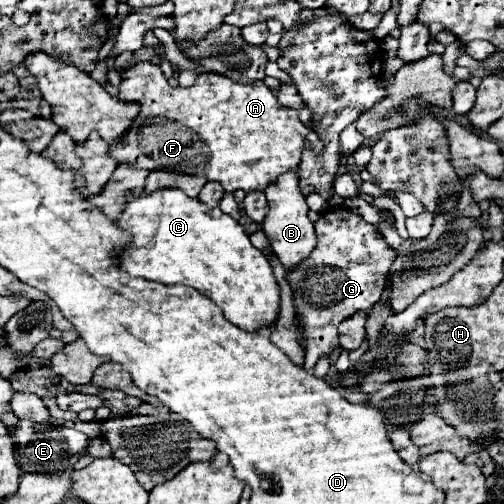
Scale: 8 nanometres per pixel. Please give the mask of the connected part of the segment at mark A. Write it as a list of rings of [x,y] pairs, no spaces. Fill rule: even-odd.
[[[138,62],[120,70],[120,76],[118,98],[138,102],[140,114],[178,120],[196,132],[200,140],[214,140],[214,146],[210,146],[212,160],[204,166],[204,176],[220,182],[226,192],[238,188],[244,192],[264,190],[280,174],[300,164],[304,140],[310,140],[316,152],[322,150],[320,138],[300,122],[296,110],[280,106],[274,92],[264,82],[238,84],[220,74],[198,74],[194,86],[172,88],[160,66],[152,62]]]

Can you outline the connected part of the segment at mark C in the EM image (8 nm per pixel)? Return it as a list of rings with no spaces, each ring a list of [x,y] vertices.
[[[162,188],[152,194],[124,194],[124,210],[118,218],[118,226],[132,236],[126,248],[116,252],[118,268],[130,276],[140,276],[146,280],[162,282],[162,284],[186,284],[196,288],[200,294],[208,296],[214,304],[218,304],[224,316],[240,326],[242,330],[260,330],[268,328],[280,312],[280,290],[278,282],[272,274],[272,266],[266,256],[252,246],[244,228],[220,208],[208,208],[198,198],[190,198],[180,188]]]

